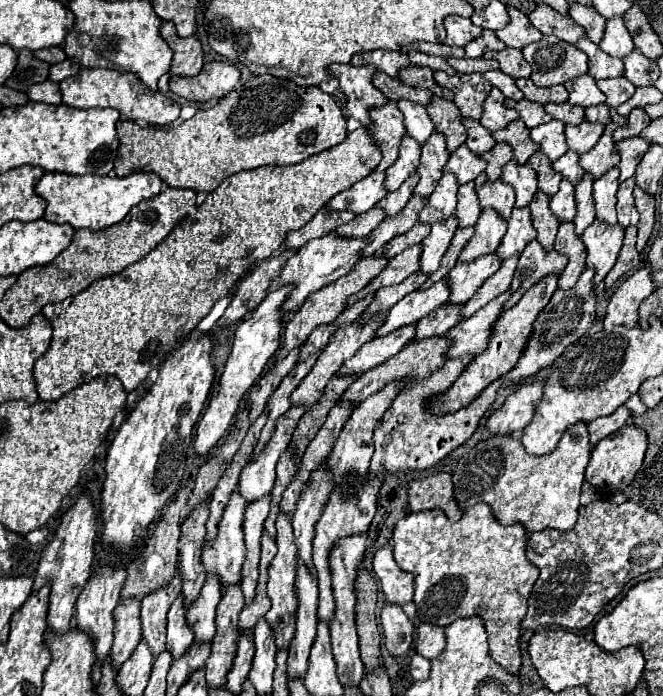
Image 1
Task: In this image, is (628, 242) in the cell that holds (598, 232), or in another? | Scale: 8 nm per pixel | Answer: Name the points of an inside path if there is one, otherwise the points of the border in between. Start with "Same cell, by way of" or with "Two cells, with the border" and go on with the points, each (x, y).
Two cells, with the border (602, 285), (607, 273), (615, 266), (623, 244), (624, 230)

